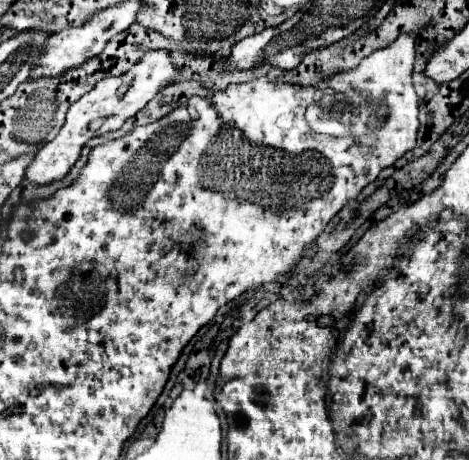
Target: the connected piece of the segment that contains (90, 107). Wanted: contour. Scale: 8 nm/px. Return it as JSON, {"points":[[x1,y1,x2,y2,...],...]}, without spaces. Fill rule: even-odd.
{"points":[[152,50,146,52,144,60,136,64,132,70,128,70,124,76,104,78,104,82,98,82,92,92,84,94,84,98,80,98,70,106,66,114,66,122,58,132,58,136,52,142,44,144,34,156,34,160,30,162,30,166,26,168,26,180,36,186,46,186,54,180,66,178,66,174,76,164,82,148,90,138,118,130,128,118,136,116,136,112,142,110,142,106,148,104,154,98,154,94,160,92,160,88,166,86,166,82,174,76,178,76,178,70,172,66,170,54,166,50],[94,122,98,122,100,128,96,130,90,128]]}

